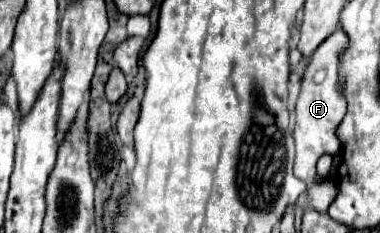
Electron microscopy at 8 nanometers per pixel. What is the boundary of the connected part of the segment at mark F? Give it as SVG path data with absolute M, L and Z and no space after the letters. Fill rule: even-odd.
M340 27L316 49L316 53L310 59L310 67L302 79L302 89L296 103L296 127L294 127L294 141L296 141L296 163L294 163L294 175L308 185L310 205L312 209L326 213L330 203L334 201L338 193L336 180L328 179L322 183L316 183L316 161L320 155L330 153L336 155L342 150L342 145L334 129L344 117L344 93L340 91L340 51L348 47L348 35L340 31Z

